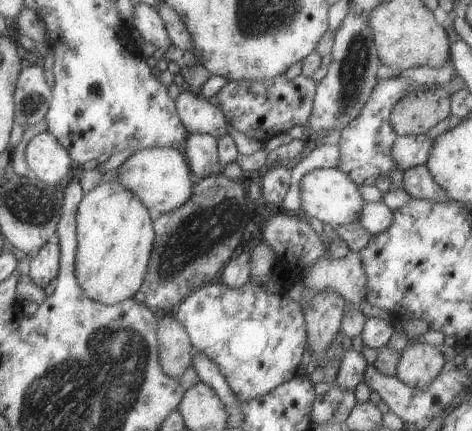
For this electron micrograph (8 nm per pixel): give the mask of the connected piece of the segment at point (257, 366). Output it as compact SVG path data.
M251 279L239 288L228 287L221 281L219 281L219 283L213 283L213 285L209 283L207 285L203 285L197 290L194 290L188 297L185 297L176 305L175 311L172 313L172 317L186 332L187 338L190 342L191 354L202 354L204 357L207 357L207 360L210 360L219 369L219 372L223 375L223 378L226 380L231 392L240 400L249 400L250 398L255 398L268 393L275 387L278 387L280 384L283 384L298 375L299 363L303 355L303 350L306 348L306 326L298 303L291 301L287 294L273 294L265 291L264 289L265 286L252 283Z

